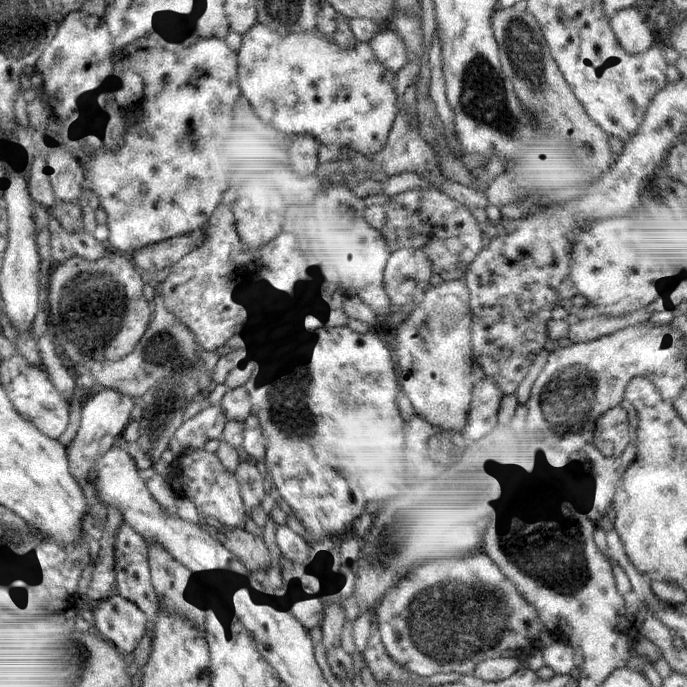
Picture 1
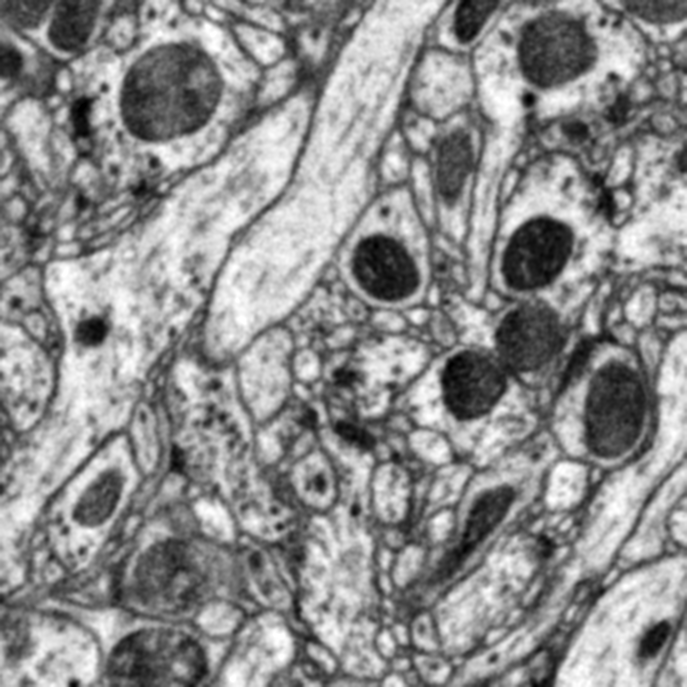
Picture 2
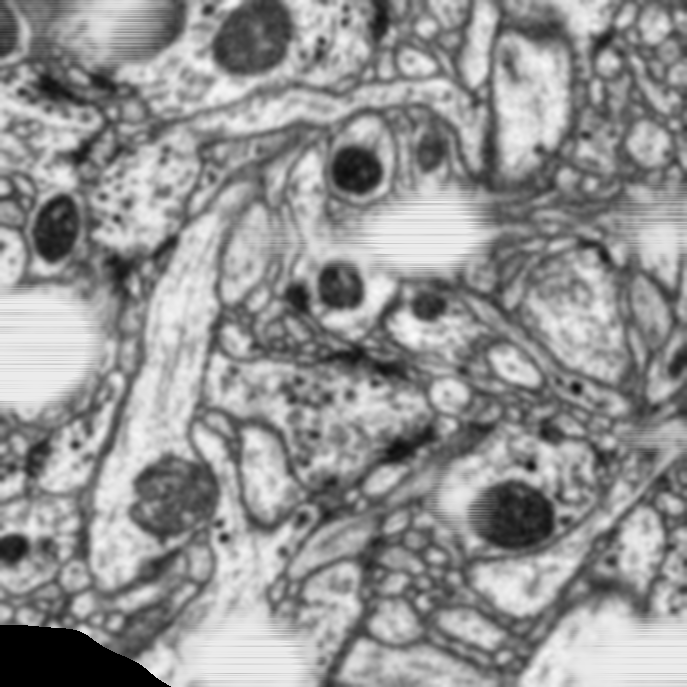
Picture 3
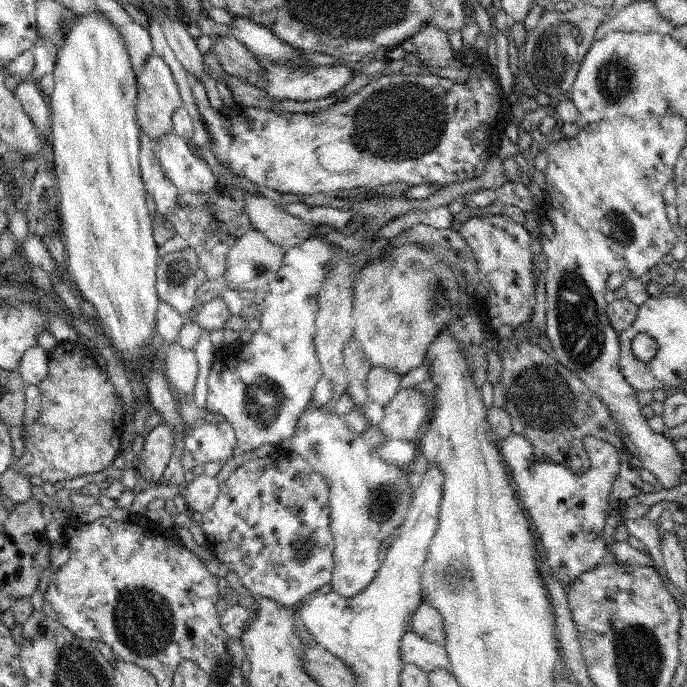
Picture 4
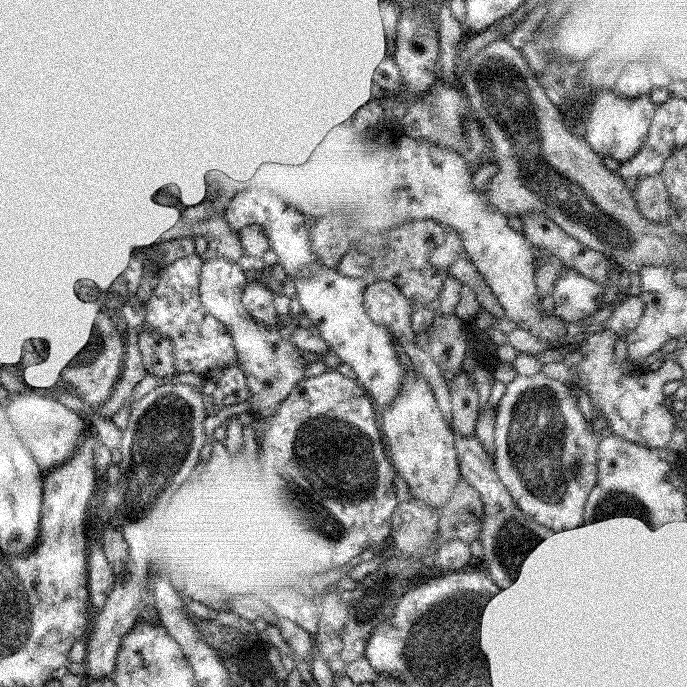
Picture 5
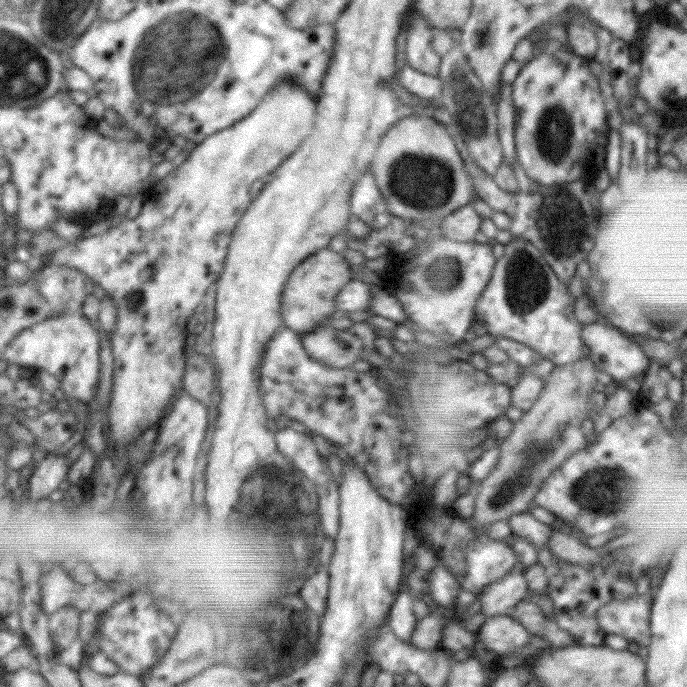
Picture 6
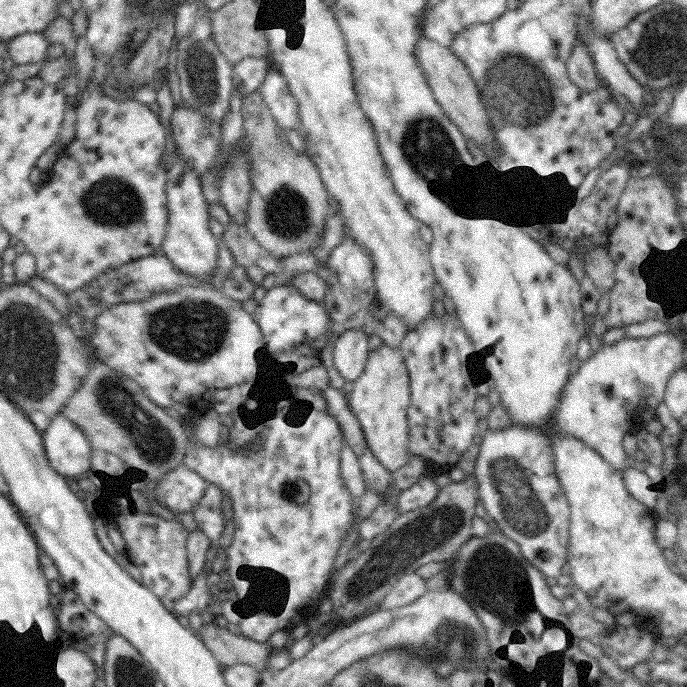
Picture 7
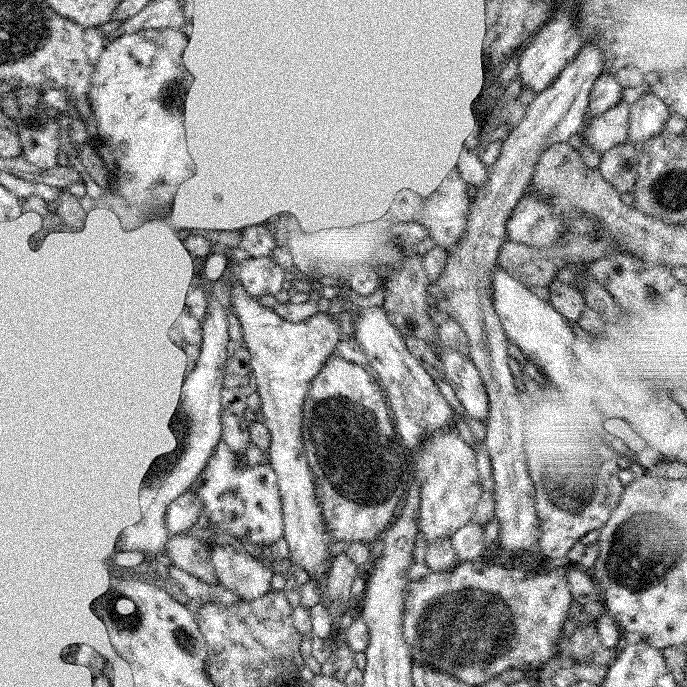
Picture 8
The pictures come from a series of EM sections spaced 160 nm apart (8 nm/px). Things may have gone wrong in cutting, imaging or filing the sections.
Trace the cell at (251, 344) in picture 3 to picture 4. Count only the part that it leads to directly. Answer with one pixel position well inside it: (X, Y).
(406, 415)

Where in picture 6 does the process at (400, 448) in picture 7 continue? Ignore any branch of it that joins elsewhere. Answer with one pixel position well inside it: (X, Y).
(306, 301)

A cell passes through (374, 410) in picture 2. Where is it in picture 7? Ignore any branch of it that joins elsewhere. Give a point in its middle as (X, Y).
(287, 319)

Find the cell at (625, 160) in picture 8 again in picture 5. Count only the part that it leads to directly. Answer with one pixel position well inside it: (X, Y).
(652, 197)

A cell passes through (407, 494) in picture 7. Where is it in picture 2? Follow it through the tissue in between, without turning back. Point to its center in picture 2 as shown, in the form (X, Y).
(216, 523)

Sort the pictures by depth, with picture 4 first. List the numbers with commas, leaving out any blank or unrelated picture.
4, 3, 6, 2, 7, 1, 5, 8

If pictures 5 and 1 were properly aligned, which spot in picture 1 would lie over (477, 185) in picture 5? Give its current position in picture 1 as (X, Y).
(508, 154)

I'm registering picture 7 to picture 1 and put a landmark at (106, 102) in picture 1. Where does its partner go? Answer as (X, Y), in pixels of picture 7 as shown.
(45, 159)

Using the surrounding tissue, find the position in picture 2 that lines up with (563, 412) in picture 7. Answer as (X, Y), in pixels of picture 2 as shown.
(72, 390)

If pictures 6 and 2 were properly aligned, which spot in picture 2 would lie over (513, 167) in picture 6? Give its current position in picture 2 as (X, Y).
(487, 285)

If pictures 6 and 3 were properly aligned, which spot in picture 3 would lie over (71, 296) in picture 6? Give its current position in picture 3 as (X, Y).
(10, 213)

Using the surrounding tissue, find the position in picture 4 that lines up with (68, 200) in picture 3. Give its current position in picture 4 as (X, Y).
(570, 288)

